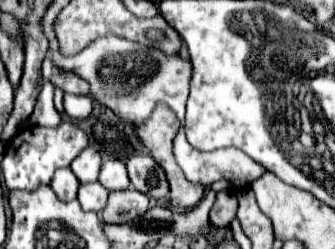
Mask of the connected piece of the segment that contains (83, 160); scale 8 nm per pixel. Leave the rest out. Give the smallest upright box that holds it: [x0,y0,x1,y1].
[71,145,101,183]

